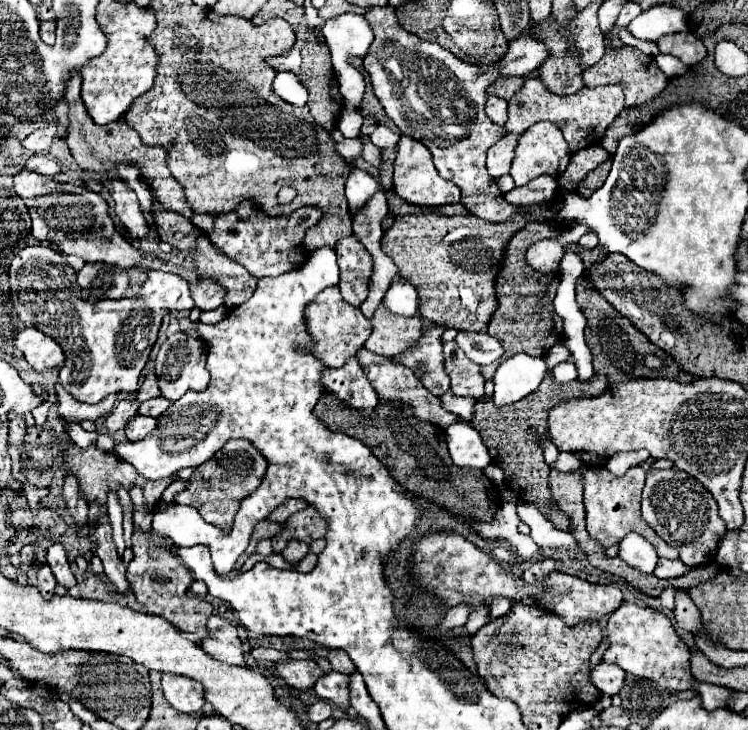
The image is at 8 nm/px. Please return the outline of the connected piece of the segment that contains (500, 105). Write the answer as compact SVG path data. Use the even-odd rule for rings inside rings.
M490 95L488 97L488 103L486 103L486 115L492 119L492 123L496 125L504 125L506 119L508 119L508 103L500 97L494 97Z

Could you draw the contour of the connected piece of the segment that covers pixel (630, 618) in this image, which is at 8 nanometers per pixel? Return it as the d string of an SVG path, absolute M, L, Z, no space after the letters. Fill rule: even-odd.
M622 603L614 613L610 613L606 637L610 639L610 649L604 653L606 663L617 664L634 677L656 681L660 687L670 691L694 689L702 697L702 707L708 711L728 705L728 699L732 697L732 691L728 687L692 679L690 651L664 613L656 613L648 607L642 609L634 603Z

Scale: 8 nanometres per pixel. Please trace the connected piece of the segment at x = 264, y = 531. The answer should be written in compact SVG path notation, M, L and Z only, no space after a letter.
M260 521L260 523L254 527L254 531L252 531L252 535L250 535L250 543L248 543L246 551L240 555L240 559L238 559L238 563L234 565L234 569L238 571L238 569L244 565L246 557L250 557L250 555L254 553L256 545L258 545L262 539L274 537L278 531L282 531L282 527L284 527L284 525L278 525L278 523L272 523L272 521Z

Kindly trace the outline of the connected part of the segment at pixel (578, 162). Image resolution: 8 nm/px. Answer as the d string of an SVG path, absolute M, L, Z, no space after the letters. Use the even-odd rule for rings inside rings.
M602 145L586 147L584 151L572 153L568 169L556 179L560 193L546 203L522 207L518 215L506 223L492 223L474 215L446 217L426 213L396 217L392 229L388 229L382 237L382 251L392 257L400 271L400 277L410 279L410 283L418 287L420 315L434 323L444 323L446 327L462 331L486 331L488 321L498 305L494 279L498 275L498 267L502 267L508 239L522 231L528 221L558 225L556 221L562 207L562 191L576 191L586 173L594 171L608 159L610 153Z

